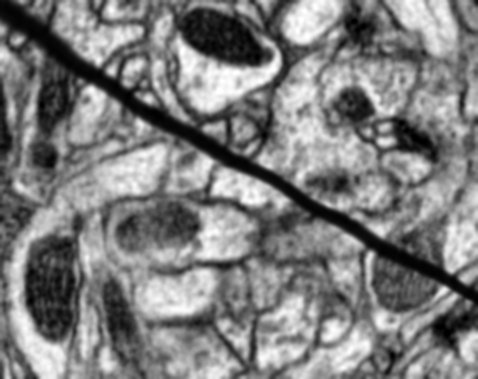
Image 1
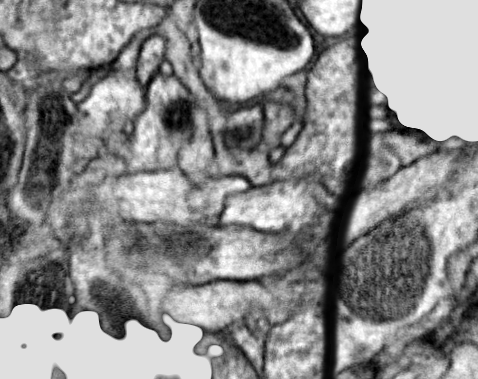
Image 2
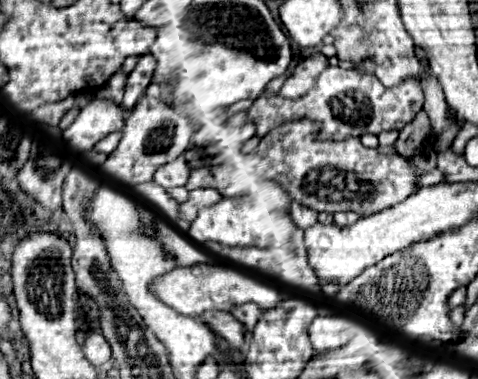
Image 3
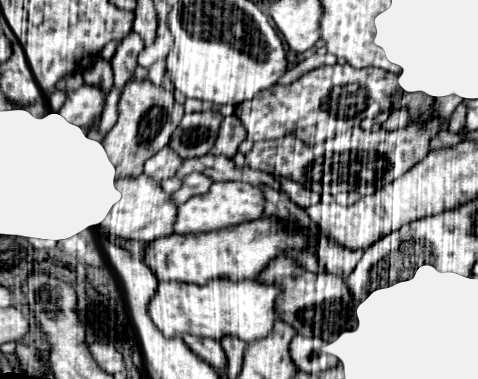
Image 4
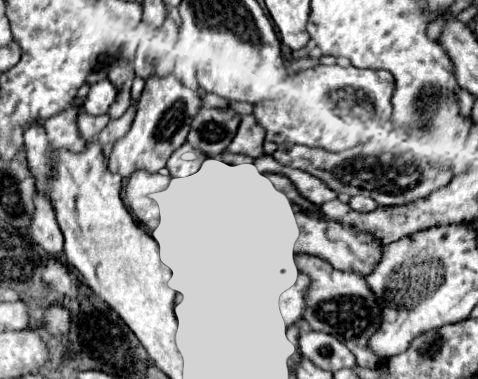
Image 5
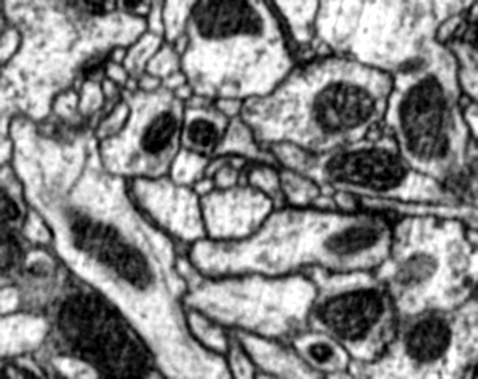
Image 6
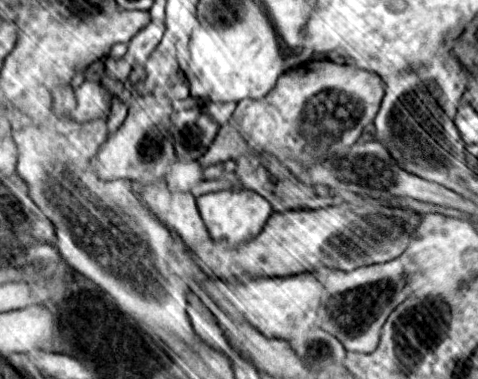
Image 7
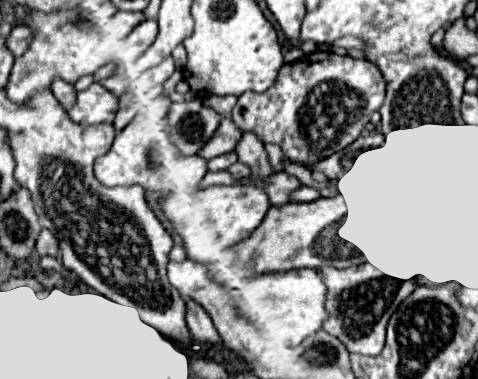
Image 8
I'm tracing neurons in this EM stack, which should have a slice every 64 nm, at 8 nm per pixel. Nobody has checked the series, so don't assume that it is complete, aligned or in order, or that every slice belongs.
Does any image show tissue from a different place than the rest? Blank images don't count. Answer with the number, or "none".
none

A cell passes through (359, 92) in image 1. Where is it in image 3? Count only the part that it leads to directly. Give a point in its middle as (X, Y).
(346, 103)

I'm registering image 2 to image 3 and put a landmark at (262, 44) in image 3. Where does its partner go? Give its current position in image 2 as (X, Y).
(282, 34)

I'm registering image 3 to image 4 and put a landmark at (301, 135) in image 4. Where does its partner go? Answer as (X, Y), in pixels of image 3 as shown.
(305, 137)

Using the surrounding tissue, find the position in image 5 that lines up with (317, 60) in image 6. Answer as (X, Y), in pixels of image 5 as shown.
(310, 67)

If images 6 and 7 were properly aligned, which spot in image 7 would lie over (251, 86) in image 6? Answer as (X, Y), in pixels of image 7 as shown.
(245, 88)

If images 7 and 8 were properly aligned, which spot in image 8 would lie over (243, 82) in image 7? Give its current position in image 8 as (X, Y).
(245, 75)

